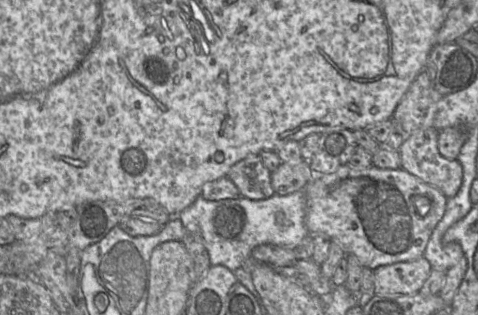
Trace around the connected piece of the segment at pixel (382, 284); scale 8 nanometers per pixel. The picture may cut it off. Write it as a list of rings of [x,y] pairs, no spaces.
[[[423,256],[414,261],[398,262],[374,269],[376,295],[417,294],[432,272]]]

